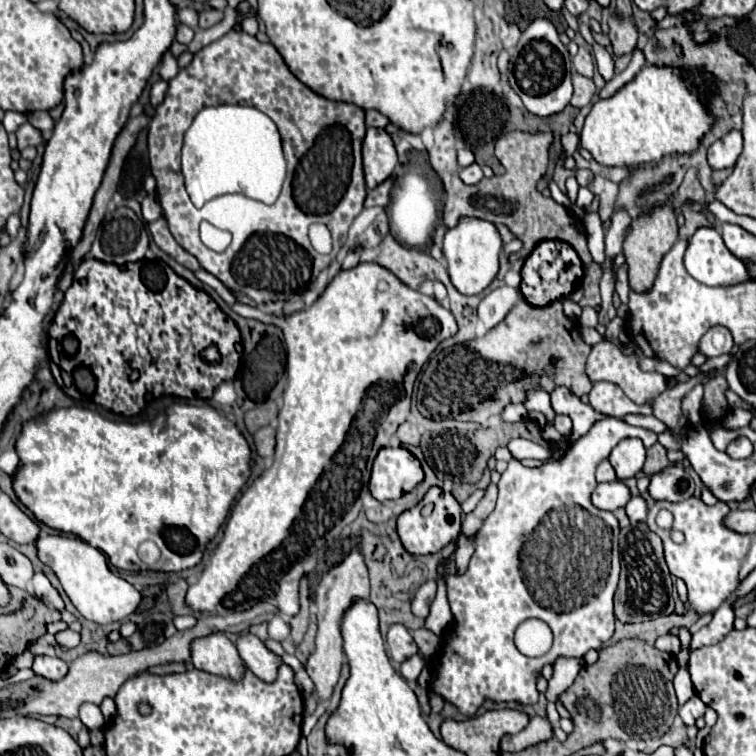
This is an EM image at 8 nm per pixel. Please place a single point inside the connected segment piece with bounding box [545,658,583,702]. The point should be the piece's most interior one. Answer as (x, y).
(565, 669)

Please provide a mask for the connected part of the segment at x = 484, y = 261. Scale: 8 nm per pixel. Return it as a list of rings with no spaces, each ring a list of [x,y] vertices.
[[[461,218],[455,228],[447,230],[443,240],[443,254],[449,264],[449,276],[461,294],[479,294],[493,282],[499,270],[499,252],[501,238],[497,228],[491,222],[479,218]]]

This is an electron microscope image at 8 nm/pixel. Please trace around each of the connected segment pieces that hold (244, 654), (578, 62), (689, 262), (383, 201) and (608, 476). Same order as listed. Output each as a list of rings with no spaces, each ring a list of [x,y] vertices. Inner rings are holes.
[[[243,634],[237,640],[237,650],[243,662],[247,664],[247,668],[257,678],[261,678],[263,682],[275,682],[277,672],[279,672],[279,662],[283,660],[279,654],[269,650],[265,642],[261,642],[255,634]]]
[[[579,48],[573,66],[575,66],[575,70],[577,70],[579,74],[591,78],[591,76],[593,76],[593,56],[591,56],[591,52],[589,52],[587,48]]]
[[[699,228],[685,252],[687,272],[707,286],[731,286],[749,280],[747,268],[727,250],[717,230]]]
[[[395,176],[387,178],[387,182],[381,182],[377,188],[369,190],[367,192],[367,200],[365,200],[365,206],[387,206],[389,204],[389,192],[395,184]]]
[[[603,460],[603,462],[597,466],[597,482],[613,482],[613,480],[617,480],[615,470],[613,470],[613,466],[609,464],[609,460]]]

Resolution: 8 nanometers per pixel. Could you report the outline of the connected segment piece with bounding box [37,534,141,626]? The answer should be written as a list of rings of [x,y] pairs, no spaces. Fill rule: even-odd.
[[[41,534],[37,540],[37,550],[41,562],[45,562],[57,574],[65,594],[83,618],[105,626],[111,622],[125,620],[139,608],[141,592],[137,592],[137,588],[125,578],[113,574],[109,570],[107,556],[101,550],[83,542],[81,538],[65,534]]]

